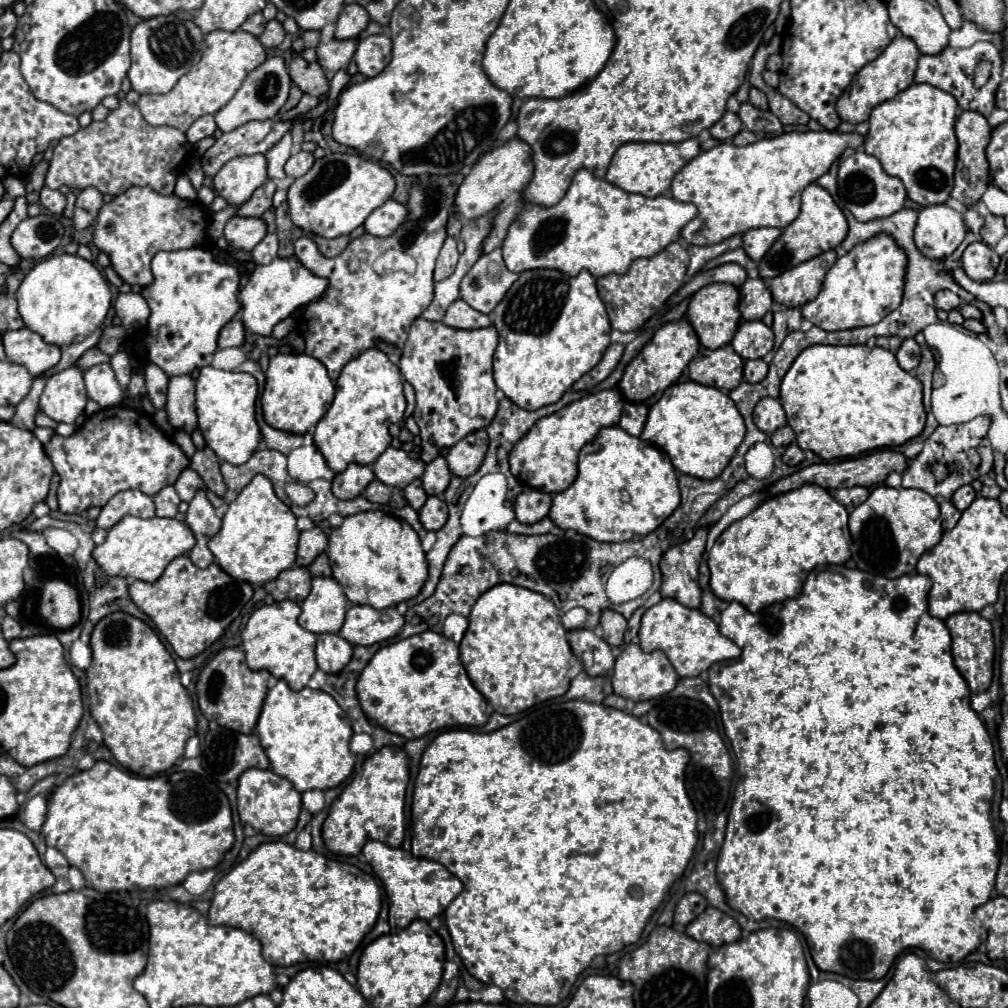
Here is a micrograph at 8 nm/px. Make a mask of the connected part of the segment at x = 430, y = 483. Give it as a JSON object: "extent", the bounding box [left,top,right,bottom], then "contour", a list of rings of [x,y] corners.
{"extent":[422,455,452,495],"contour":[[[440,455],[426,465],[426,471],[422,475],[424,491],[428,495],[442,495],[450,483],[450,479],[452,479],[452,473],[446,465],[446,459]]]}

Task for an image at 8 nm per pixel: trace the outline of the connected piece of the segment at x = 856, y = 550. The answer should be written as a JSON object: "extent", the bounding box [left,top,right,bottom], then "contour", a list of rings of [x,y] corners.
{"extent":[850,485,942,579],"contour":[[[878,485],[870,497],[850,513],[852,559],[858,569],[896,579],[906,573],[916,573],[920,555],[932,549],[942,537],[942,517],[939,504],[920,489]]]}

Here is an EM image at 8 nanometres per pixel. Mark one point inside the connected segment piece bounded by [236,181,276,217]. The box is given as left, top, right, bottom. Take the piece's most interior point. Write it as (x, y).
(261, 201)

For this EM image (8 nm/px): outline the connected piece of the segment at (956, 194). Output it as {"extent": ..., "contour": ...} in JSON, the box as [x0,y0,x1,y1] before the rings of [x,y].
{"extent":[950,111,992,207],"contour":[[[962,111],[956,119],[956,137],[958,137],[960,149],[958,149],[958,161],[956,161],[956,183],[954,183],[950,197],[958,199],[966,207],[976,205],[982,193],[990,187],[990,171],[988,171],[990,167],[986,159],[986,147],[990,141],[990,133],[992,133],[992,127],[988,125],[986,117],[976,111]]]}

